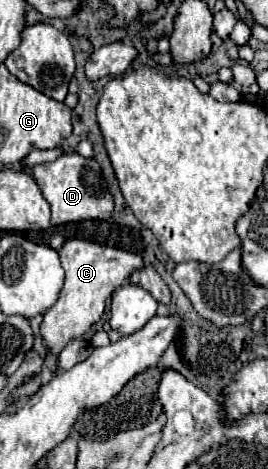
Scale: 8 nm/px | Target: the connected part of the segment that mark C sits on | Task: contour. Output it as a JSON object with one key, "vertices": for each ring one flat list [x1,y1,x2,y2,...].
{"vertices":[[83,239,67,241,59,251,59,257,65,269,65,285,59,293,57,303,43,315,41,323,41,335,45,339,45,345,55,353,59,353,61,347,69,343,69,339,81,339,85,331,101,319,111,293,117,291,133,271,145,265,145,261,135,253]]}

